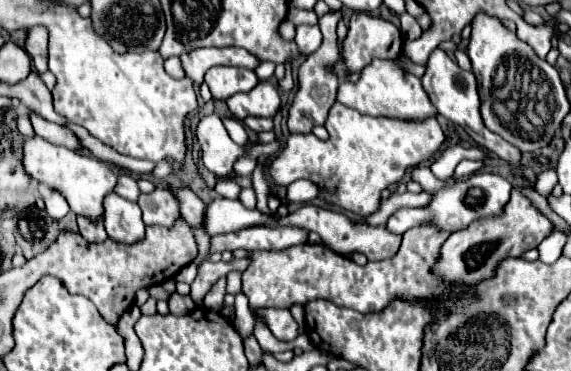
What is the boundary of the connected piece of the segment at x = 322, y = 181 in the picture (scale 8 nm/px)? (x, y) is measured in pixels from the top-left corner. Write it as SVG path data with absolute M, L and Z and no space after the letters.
M335 102L329 110L325 128L329 132L329 140L291 134L281 152L269 162L267 174L275 186L289 186L299 178L311 180L319 188L319 200L359 216L377 212L381 190L401 182L407 170L433 158L445 140L445 134L435 118L425 122L375 118L359 114L339 102Z

